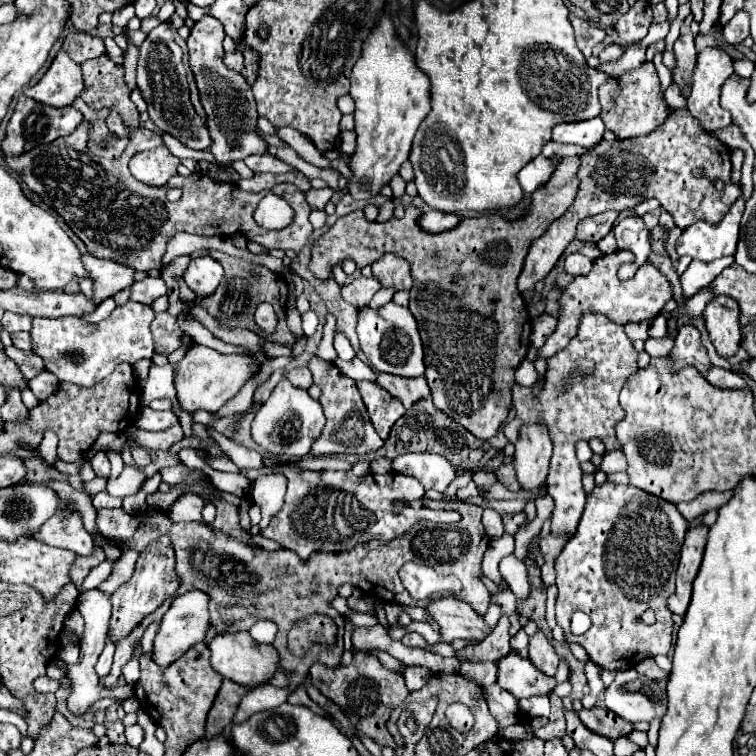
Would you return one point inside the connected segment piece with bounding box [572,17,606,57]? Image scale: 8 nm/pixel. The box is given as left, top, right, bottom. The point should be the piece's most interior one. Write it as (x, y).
(587, 35)

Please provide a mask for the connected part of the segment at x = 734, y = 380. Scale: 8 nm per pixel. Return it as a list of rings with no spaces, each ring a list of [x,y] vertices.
[[[714,367],[704,377],[712,385],[716,385],[720,389],[742,389],[742,387],[748,387],[748,383],[744,381],[744,377],[740,377],[738,373],[730,371],[730,369],[722,369],[722,367]]]

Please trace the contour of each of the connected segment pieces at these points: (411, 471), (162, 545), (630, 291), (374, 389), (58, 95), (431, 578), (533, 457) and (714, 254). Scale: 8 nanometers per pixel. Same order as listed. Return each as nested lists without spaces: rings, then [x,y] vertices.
[[[404,453],[392,461],[392,471],[410,475],[418,479],[424,489],[440,493],[454,479],[454,467],[444,457],[432,453]]]
[[[162,535],[140,553],[132,579],[126,581],[124,585],[120,585],[120,589],[112,595],[112,625],[110,625],[112,641],[118,641],[120,637],[126,637],[146,615],[156,611],[166,597],[176,593],[178,583],[180,581],[174,573],[172,541],[168,541],[168,537]]]
[[[624,249],[624,251],[610,253],[610,255],[602,255],[594,261],[592,273],[588,273],[584,277],[574,277],[574,281],[566,285],[566,289],[560,297],[562,315],[558,317],[558,327],[546,339],[544,347],[538,349],[536,357],[548,359],[554,353],[558,353],[560,349],[564,349],[576,337],[580,317],[586,313],[600,313],[618,325],[626,325],[626,323],[640,323],[644,319],[652,319],[664,309],[664,305],[672,299],[672,283],[668,281],[668,277],[654,263],[646,261],[644,265],[638,267],[638,271],[632,279],[622,281],[622,279],[618,279],[618,269],[624,263],[634,263],[634,253]]]
[[[358,381],[356,383],[360,393],[362,393],[362,399],[366,403],[366,409],[370,413],[370,419],[374,423],[374,429],[376,433],[386,439],[392,425],[404,415],[404,405],[400,403],[400,399],[396,397],[390,397],[388,391],[380,389],[376,383],[370,383],[370,381]]]
[[[60,51],[44,77],[34,87],[24,89],[24,95],[38,103],[64,109],[72,107],[82,91],[84,79],[80,73],[80,65],[74,63],[68,53]]]
[[[414,561],[403,565],[399,570],[399,576],[405,589],[416,600],[425,599],[439,591],[446,590],[454,593],[457,588],[455,581],[450,581],[448,576],[436,575],[432,567],[416,565]]]
[[[528,425],[520,429],[520,441],[516,441],[514,467],[518,483],[524,491],[536,491],[546,483],[548,465],[552,457],[552,441],[546,429]]]
[[[740,197],[716,225],[708,221],[696,221],[688,229],[684,229],[676,243],[678,255],[690,255],[692,259],[700,261],[712,261],[734,255],[744,203],[744,197]]]

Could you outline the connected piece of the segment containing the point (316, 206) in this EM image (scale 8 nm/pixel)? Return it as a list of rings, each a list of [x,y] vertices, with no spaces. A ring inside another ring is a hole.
[[[325,187],[322,189],[310,189],[306,193],[306,201],[312,210],[324,210],[326,204],[329,202],[329,197],[332,197],[334,191]]]

